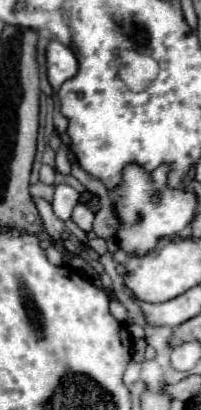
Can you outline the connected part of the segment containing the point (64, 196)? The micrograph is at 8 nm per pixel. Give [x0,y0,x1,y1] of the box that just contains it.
[52,183,80,221]

